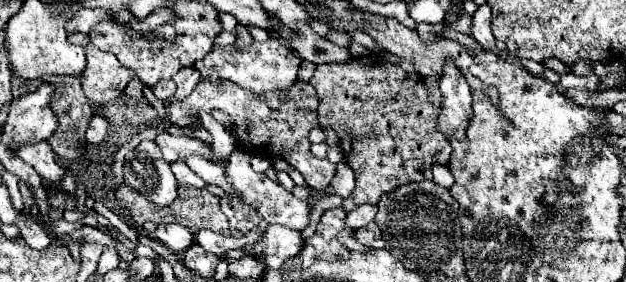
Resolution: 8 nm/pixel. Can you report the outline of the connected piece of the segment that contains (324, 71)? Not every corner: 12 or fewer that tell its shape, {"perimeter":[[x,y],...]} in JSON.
{"perimeter":[[384,58],[318,64],[356,204],[432,180],[442,94]]}

